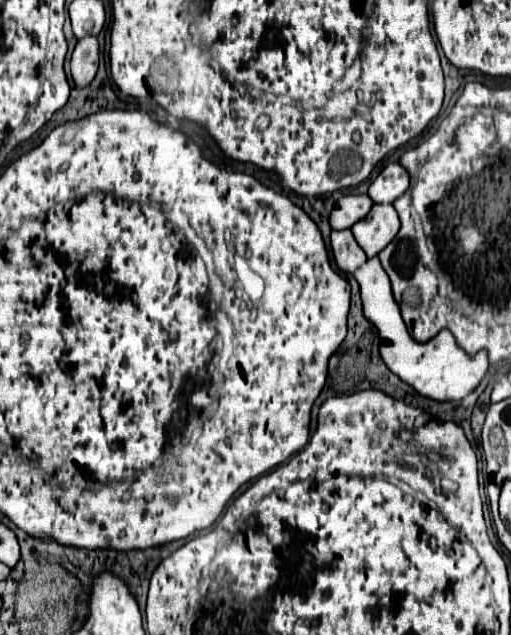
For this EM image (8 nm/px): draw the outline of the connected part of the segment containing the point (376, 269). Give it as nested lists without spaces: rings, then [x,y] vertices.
[[[378,257],[368,259],[360,269],[356,269],[354,275],[360,283],[364,315],[378,329],[378,335],[382,339],[380,355],[392,373],[396,373],[402,381],[410,383],[420,395],[436,399],[436,401],[458,401],[478,387],[478,383],[484,379],[488,371],[486,351],[480,351],[476,355],[464,353],[464,349],[456,345],[448,329],[442,329],[436,337],[432,337],[426,343],[414,341],[404,325],[404,319],[400,317],[400,307],[396,305],[396,299],[392,297],[390,279],[384,267],[380,265]]]

